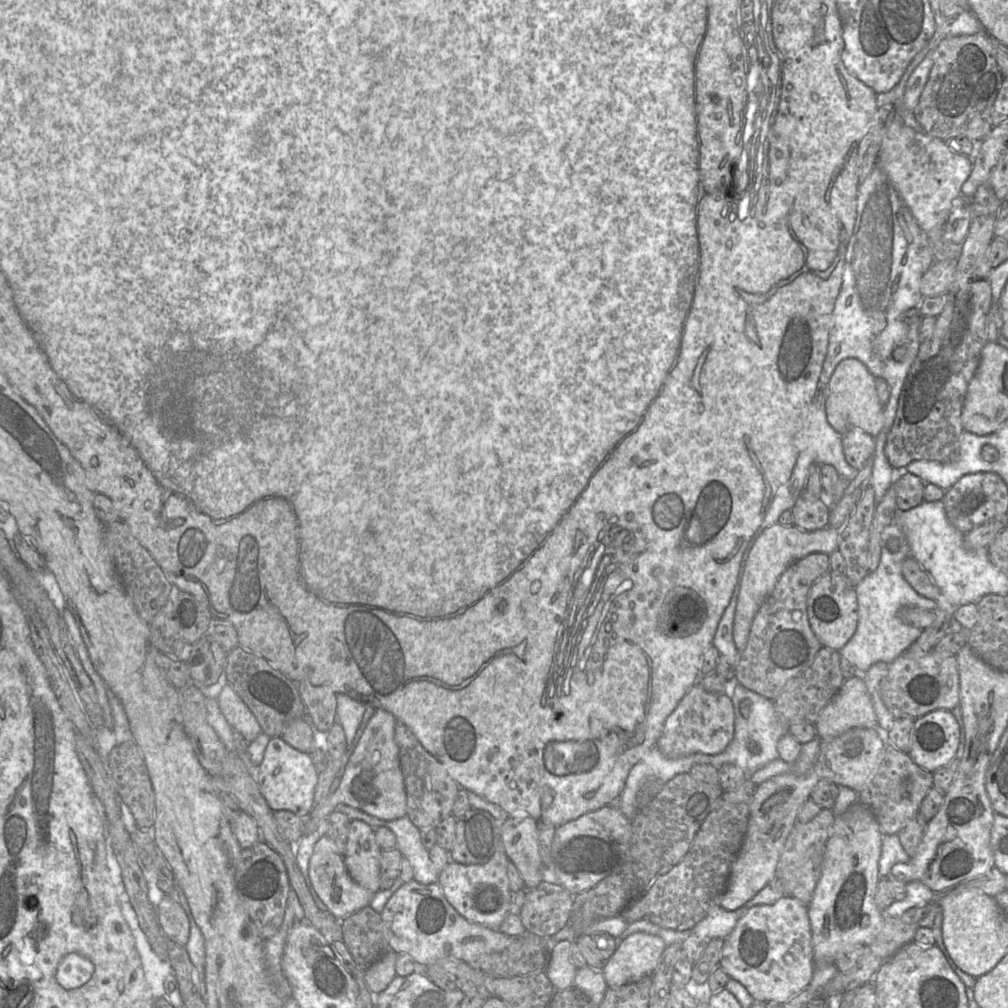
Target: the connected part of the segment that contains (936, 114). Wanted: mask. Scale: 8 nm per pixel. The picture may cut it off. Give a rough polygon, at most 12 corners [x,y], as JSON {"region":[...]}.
{"region":[[985,30],[947,36],[912,111],[982,141],[1004,76]]}

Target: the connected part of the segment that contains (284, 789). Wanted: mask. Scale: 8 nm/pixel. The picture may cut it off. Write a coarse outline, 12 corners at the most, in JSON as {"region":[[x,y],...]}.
{"region":[[270,738],[258,767],[273,811],[306,819],[319,772],[308,753]]}

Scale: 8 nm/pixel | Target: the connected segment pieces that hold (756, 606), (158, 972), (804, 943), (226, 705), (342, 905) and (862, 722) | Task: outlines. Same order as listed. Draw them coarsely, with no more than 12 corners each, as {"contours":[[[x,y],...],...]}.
{"contours":[[[776,523],[749,552],[733,625],[739,652],[781,574],[837,551],[839,531]],[[147,938],[136,942],[147,984],[154,997],[165,996],[164,981],[174,974]],[[756,905],[719,966],[784,1004],[815,971],[807,905]],[[228,682],[217,700],[229,725],[248,745],[263,732]],[[329,836],[309,860],[313,889],[337,919],[366,907],[373,893],[350,876]],[[861,675],[845,679],[814,725],[821,741],[878,729]]]}

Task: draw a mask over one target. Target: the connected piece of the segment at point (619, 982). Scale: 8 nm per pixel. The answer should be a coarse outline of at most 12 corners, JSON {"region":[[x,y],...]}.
{"region":[[637,932],[603,967],[608,987],[651,976],[666,945]]}

